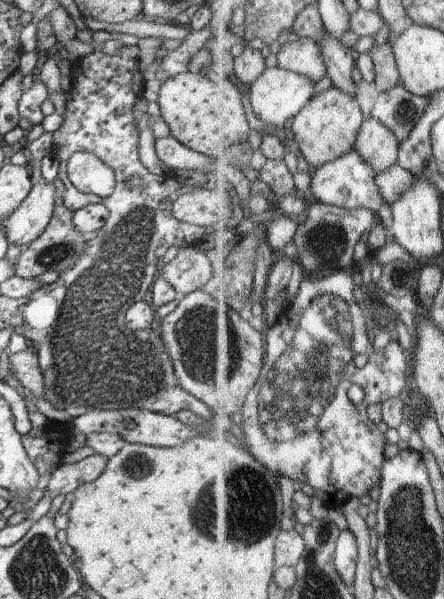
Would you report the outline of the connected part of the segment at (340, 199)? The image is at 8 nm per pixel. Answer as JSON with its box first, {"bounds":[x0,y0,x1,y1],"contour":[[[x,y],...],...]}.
{"bounds":[312,149,389,211],"contour":[[[356,149],[341,159],[328,162],[326,166],[312,171],[312,193],[317,200],[344,208],[372,208],[380,211],[382,203],[389,202],[383,197],[377,183],[379,174],[376,169]]]}

